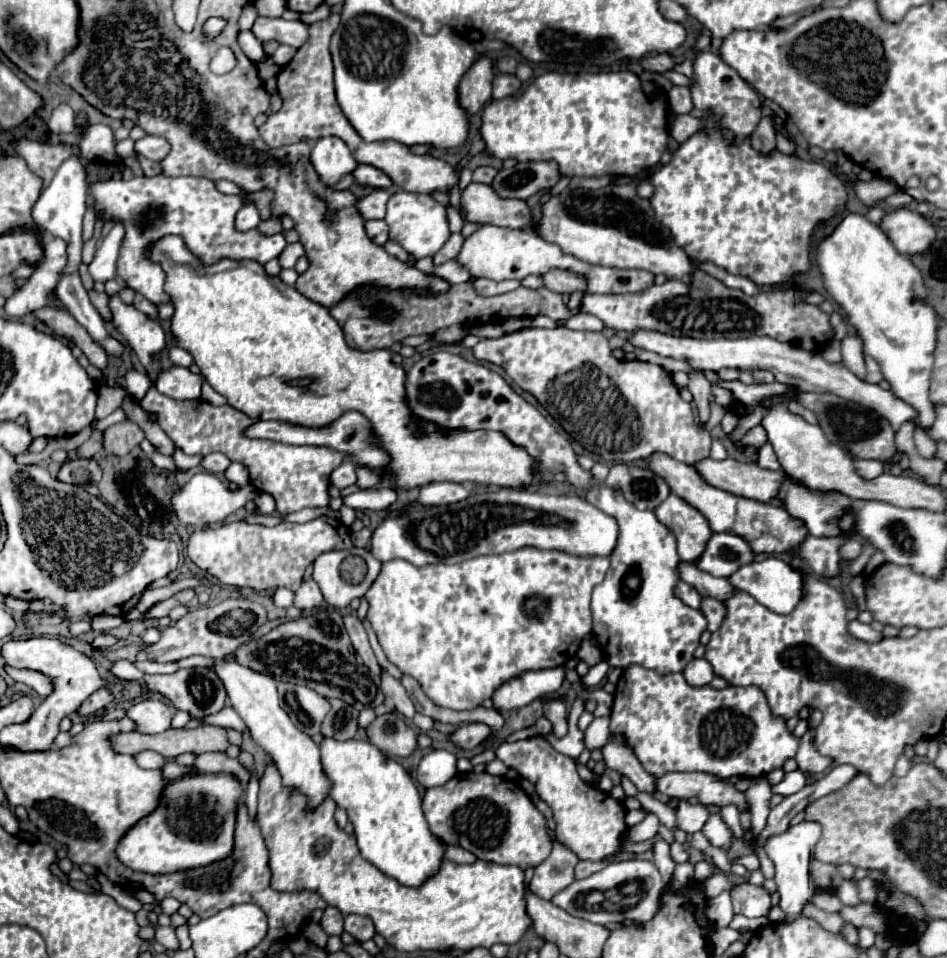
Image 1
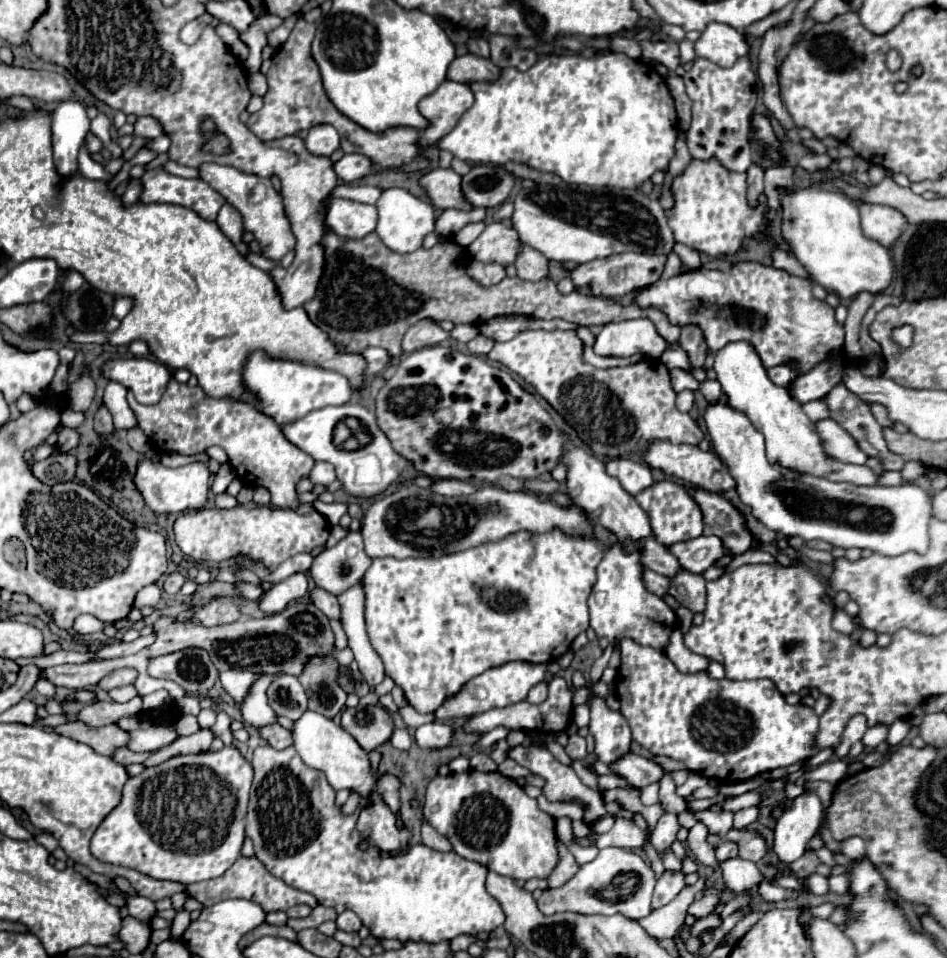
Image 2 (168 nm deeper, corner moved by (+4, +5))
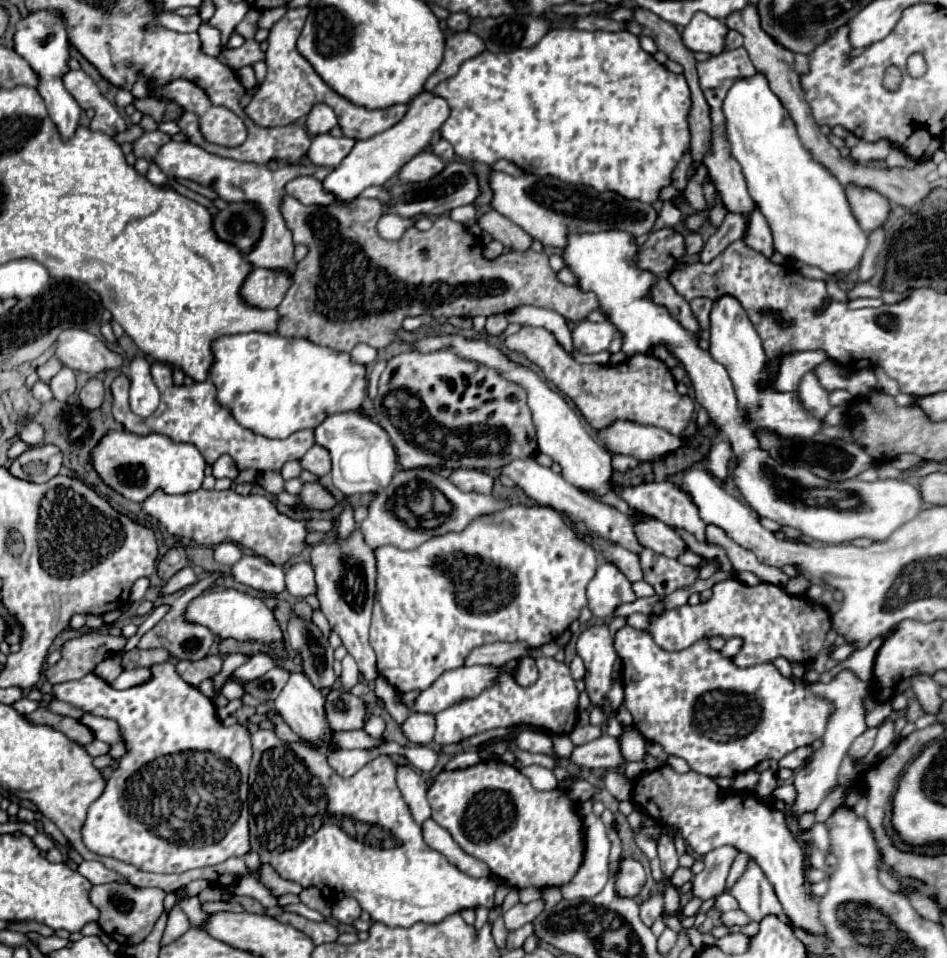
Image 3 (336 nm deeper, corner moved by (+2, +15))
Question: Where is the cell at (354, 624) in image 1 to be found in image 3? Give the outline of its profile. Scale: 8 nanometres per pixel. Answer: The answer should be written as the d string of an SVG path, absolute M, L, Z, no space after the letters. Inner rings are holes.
M299 562L299 564L289 566L289 570L285 572L285 588L295 598L305 598L315 592L313 570L309 568L307 562Z

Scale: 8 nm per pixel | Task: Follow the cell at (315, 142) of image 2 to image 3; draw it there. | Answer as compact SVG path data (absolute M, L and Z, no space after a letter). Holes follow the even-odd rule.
M315 104L311 108L311 112L307 114L305 126L307 126L307 130L311 134L325 134L333 126L337 126L337 116L335 116L335 112L327 104Z

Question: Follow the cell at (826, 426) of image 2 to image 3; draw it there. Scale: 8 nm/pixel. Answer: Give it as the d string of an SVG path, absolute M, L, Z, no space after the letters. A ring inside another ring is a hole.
M809 370L809 372L801 378L799 388L797 388L797 394L799 394L799 400L803 402L805 410L811 412L813 416L817 416L819 420L821 420L821 418L829 412L829 408L831 408L831 404L829 404L829 394L827 394L827 390L821 388L815 370Z

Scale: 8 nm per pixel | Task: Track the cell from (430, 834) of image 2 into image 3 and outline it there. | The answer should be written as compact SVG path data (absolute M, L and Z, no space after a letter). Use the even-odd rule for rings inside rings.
M399 764L397 766L397 786L399 786L399 790L401 790L411 814L413 814L413 820L417 824L431 818L425 780L417 770L413 770L407 764Z

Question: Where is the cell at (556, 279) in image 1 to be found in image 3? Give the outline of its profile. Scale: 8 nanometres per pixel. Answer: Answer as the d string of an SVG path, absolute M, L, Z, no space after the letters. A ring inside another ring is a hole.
M489 210L483 216L479 216L477 224L481 226L483 232L491 234L493 240L499 240L503 246L511 250L523 252L531 246L531 236L523 228L519 228L517 224L513 224L509 218L501 216L495 210Z

